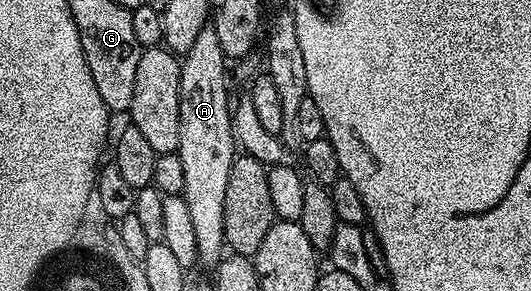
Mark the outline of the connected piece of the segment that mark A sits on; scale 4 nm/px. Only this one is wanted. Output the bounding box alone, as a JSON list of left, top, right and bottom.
[176,24,235,268]

